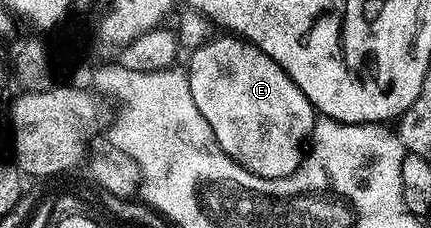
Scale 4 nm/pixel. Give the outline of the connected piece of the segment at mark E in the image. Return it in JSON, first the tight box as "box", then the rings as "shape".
{"box":[187,34,314,178],"shape":[[[232,34],[217,35],[188,53],[187,75],[191,98],[195,98],[199,114],[207,118],[207,126],[211,126],[211,134],[215,134],[217,144],[232,160],[238,160],[248,172],[259,178],[287,178],[287,174],[301,165],[301,143],[304,140],[306,143],[312,137],[314,106],[303,94],[303,90],[295,86],[291,77],[251,41]]]}

